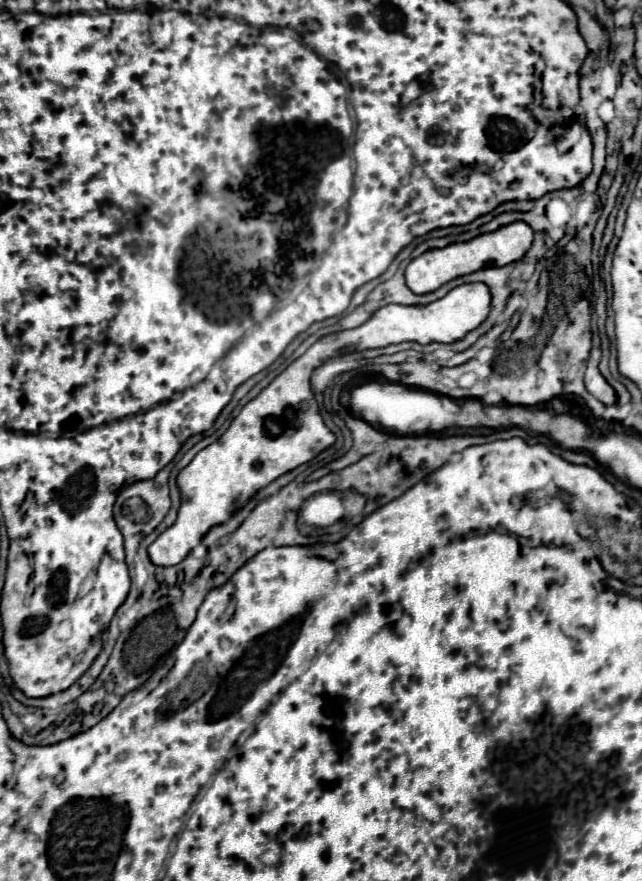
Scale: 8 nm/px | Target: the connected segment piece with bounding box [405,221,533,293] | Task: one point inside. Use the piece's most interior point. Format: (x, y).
(509, 243)

